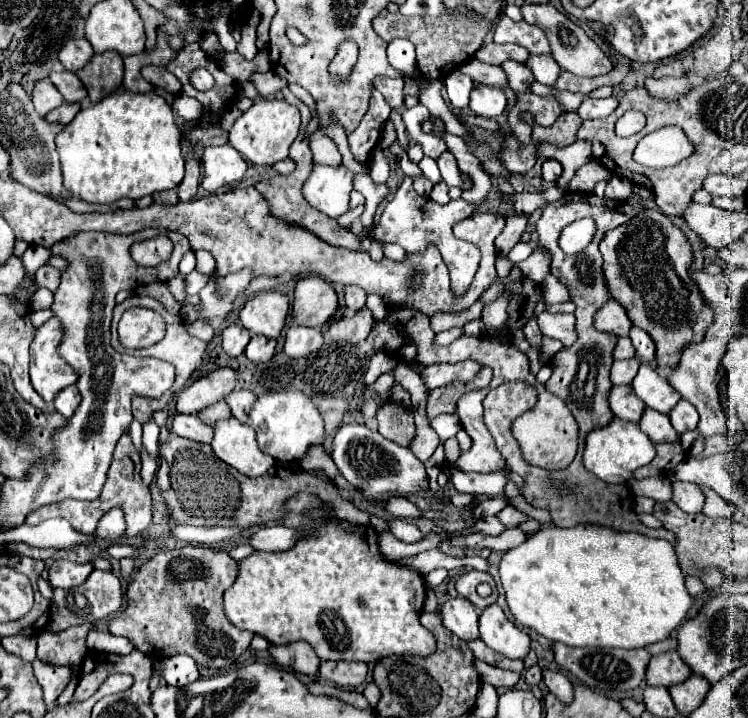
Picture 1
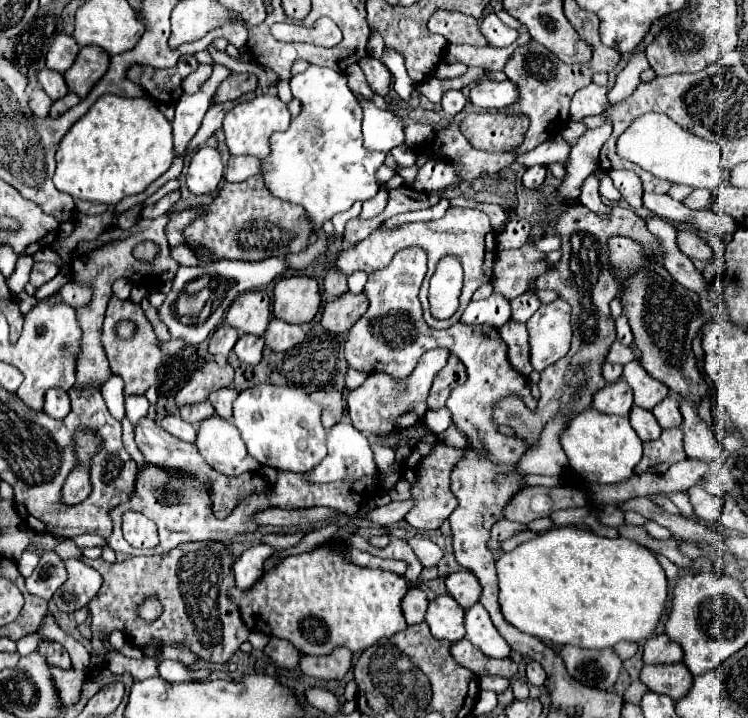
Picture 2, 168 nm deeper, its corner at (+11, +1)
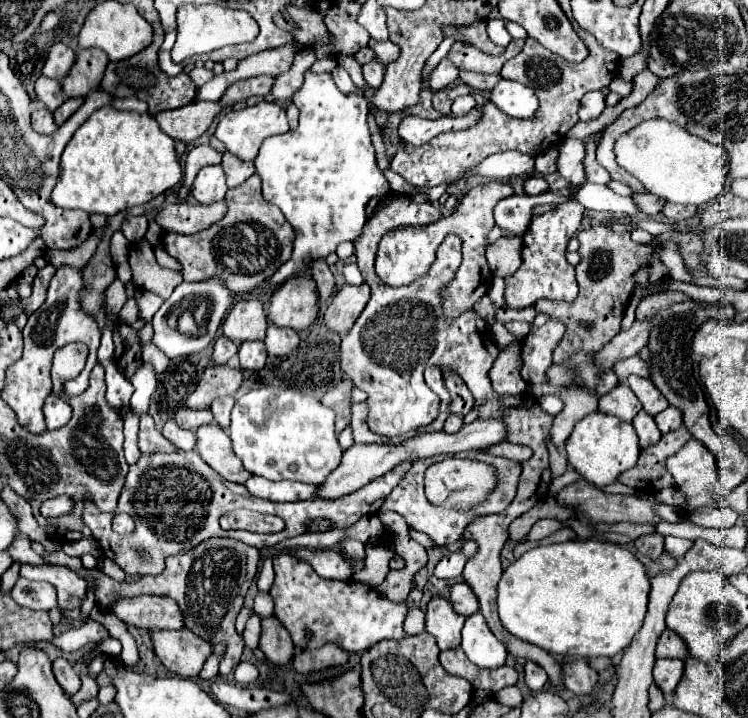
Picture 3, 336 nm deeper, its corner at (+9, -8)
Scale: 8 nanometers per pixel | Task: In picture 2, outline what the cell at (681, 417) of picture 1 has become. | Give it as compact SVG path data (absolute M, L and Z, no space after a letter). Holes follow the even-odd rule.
M667 396L663 402L659 402L653 408L653 414L659 422L661 428L673 428L673 426L681 426L683 416L679 412L679 402L675 396Z

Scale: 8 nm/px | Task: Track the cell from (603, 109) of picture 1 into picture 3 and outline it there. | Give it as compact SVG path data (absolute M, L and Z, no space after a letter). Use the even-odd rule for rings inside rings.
M589 91L589 93L581 99L579 119L581 119L581 121L597 119L603 109L605 109L605 95L603 95L601 91Z

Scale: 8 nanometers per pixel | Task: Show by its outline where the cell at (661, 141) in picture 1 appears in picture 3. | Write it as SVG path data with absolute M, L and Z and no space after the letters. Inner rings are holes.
M667 119L643 121L635 129L621 135L615 141L615 155L617 163L635 179L639 179L649 193L671 203L703 205L717 199L725 191L729 173L727 151L703 141L701 137L691 135L689 131ZM691 167L701 167L701 171L691 171Z

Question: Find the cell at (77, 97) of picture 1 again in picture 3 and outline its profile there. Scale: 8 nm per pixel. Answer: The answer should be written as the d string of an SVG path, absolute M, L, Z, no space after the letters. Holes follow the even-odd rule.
M39 77L37 83L35 83L35 93L37 93L37 99L53 113L67 97L61 89L61 83L57 79L49 79L49 77Z

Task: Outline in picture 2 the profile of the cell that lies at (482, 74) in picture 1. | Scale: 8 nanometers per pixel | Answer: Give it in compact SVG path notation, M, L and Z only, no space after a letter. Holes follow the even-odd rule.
M441 62L435 70L435 76L437 78L457 78L457 76L463 76L467 72L467 66L461 66L461 64L447 64L447 62Z

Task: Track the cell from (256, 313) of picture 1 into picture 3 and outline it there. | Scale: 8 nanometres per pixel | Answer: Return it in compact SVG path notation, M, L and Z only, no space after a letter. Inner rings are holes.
M241 299L223 321L223 335L233 343L265 339L267 315L259 299Z

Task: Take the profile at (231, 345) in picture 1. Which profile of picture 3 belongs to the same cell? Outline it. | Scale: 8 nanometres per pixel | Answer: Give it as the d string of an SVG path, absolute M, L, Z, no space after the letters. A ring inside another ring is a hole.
M219 335L215 339L215 351L213 351L213 361L217 365L225 365L235 353L237 353L237 343L233 343L231 339L227 339L225 335Z

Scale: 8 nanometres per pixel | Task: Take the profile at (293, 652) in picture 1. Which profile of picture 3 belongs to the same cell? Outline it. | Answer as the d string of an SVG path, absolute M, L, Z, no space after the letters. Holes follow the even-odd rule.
M275 617L263 619L261 627L263 627L263 633L259 639L259 649L265 653L265 657L271 663L287 665L295 653L295 647L291 643L291 635L287 635L287 629L281 627L281 623Z

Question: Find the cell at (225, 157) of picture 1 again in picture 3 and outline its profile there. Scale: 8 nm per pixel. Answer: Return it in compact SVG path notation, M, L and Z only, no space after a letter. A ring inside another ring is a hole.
M207 165L201 167L193 185L191 185L191 195L195 201L201 205L211 205L215 201L221 201L227 193L225 185L225 173L221 165Z

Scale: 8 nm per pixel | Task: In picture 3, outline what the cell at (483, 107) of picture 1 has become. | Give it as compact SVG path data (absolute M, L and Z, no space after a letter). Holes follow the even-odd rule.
M501 79L491 93L493 93L493 103L511 117L529 119L539 109L539 99L535 91L525 83Z

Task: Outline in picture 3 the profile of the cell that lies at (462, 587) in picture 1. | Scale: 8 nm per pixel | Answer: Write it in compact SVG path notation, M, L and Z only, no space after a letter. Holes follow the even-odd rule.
M455 583L451 587L451 605L453 609L459 613L459 615L471 615L471 613L477 613L479 611L479 603L477 603L477 597L475 593L471 591L471 587L467 583Z

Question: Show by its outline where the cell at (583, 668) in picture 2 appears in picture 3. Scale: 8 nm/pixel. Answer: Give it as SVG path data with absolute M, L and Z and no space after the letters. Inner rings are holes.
M571 661L563 665L563 685L575 695L589 695L597 683L597 673L587 661Z

